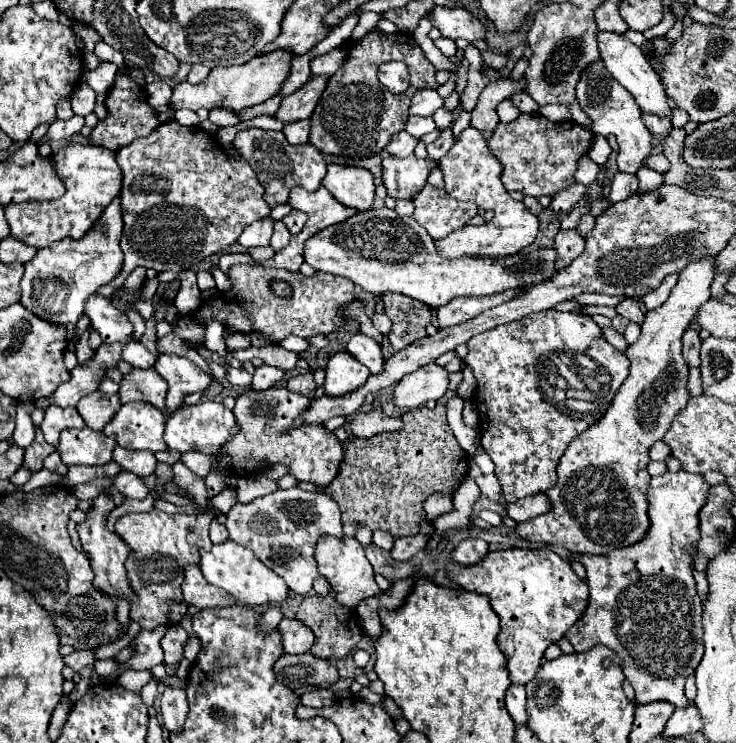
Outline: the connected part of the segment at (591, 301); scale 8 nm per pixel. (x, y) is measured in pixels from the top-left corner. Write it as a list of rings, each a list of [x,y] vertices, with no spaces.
[[[581,294],[577,298],[573,298],[577,304],[581,306],[617,306],[625,296],[605,296],[605,294]]]

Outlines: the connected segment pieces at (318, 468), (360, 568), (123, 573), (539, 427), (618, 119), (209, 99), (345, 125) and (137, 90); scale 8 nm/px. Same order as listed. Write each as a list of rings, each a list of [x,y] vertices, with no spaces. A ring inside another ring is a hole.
[[[269,388],[265,392],[245,392],[237,398],[237,404],[233,408],[233,414],[239,422],[239,432],[233,436],[233,440],[223,448],[231,458],[233,458],[233,474],[243,476],[251,472],[261,472],[269,464],[285,464],[291,468],[291,474],[297,480],[307,480],[307,482],[317,482],[321,486],[329,486],[331,480],[339,472],[339,464],[343,460],[343,444],[335,438],[335,434],[327,432],[323,424],[305,424],[301,428],[293,426],[293,420],[297,414],[301,414],[307,406],[311,404],[311,398],[301,396],[297,392],[289,392],[287,388]]]
[[[325,536],[325,538],[321,538],[319,544],[317,544],[315,560],[317,560],[317,564],[319,564],[319,574],[321,574],[323,578],[327,578],[327,582],[331,584],[331,588],[333,588],[333,592],[335,592],[335,600],[337,600],[341,606],[353,610],[361,600],[381,594],[379,586],[377,586],[375,580],[373,580],[373,568],[371,568],[371,564],[369,564],[369,560],[365,558],[363,546],[361,546],[357,540],[351,540],[351,538],[339,540],[339,538]]]
[[[99,496],[93,500],[93,508],[87,512],[87,520],[83,524],[77,526],[77,532],[79,532],[79,538],[81,538],[81,544],[85,548],[85,552],[89,554],[91,558],[91,568],[95,572],[95,586],[99,590],[103,590],[109,598],[117,600],[117,598],[127,598],[131,602],[137,600],[135,592],[131,590],[129,586],[129,580],[127,580],[127,570],[125,570],[125,558],[129,556],[129,546],[119,538],[115,536],[115,532],[109,532],[105,528],[105,520],[107,520],[107,514],[115,508],[113,500],[109,500],[107,496]]]
[[[543,310],[543,312],[537,312],[533,316],[525,316],[521,320],[515,320],[515,322],[509,322],[509,324],[503,324],[503,326],[497,326],[493,330],[487,330],[483,334],[477,334],[473,336],[469,342],[467,342],[467,356],[463,358],[463,362],[473,370],[473,376],[477,378],[477,392],[475,392],[475,406],[481,414],[481,444],[483,448],[487,450],[487,454],[493,458],[495,462],[495,476],[501,484],[501,494],[507,502],[515,502],[519,498],[525,498],[525,496],[533,496],[533,494],[539,494],[539,492],[545,492],[547,488],[551,488],[555,482],[557,482],[557,474],[555,474],[555,468],[565,452],[565,448],[569,446],[569,442],[579,436],[583,430],[587,430],[591,424],[595,424],[603,414],[605,410],[609,408],[615,392],[619,390],[619,386],[623,384],[623,380],[627,378],[629,374],[629,360],[623,352],[617,352],[601,334],[601,328],[587,316],[577,316],[573,312],[557,312],[557,310]]]
[[[595,60],[593,64],[589,64],[589,68],[585,68],[585,72],[581,72],[581,80],[577,82],[575,92],[577,92],[577,102],[579,102],[581,110],[591,118],[593,132],[601,134],[601,136],[613,134],[617,138],[619,172],[635,174],[641,168],[641,162],[651,152],[651,132],[645,128],[645,124],[641,120],[641,110],[637,108],[637,102],[633,100],[631,92],[625,90],[617,80],[613,80],[613,76],[609,76],[609,72],[607,72],[605,64],[601,64],[601,60]]]
[[[275,50],[269,54],[259,54],[249,64],[241,64],[237,68],[217,66],[197,86],[193,86],[189,82],[179,82],[177,86],[173,86],[173,96],[169,100],[169,106],[173,110],[181,110],[181,108],[189,108],[189,110],[223,108],[223,110],[233,112],[233,110],[243,110],[243,108],[261,104],[261,102],[273,98],[279,92],[279,88],[283,86],[287,74],[289,74],[289,68],[291,68],[291,58],[293,58],[291,52]]]
[[[371,30],[359,42],[347,44],[345,64],[329,78],[329,84],[311,116],[309,144],[323,154],[343,158],[369,158],[385,150],[391,136],[405,128],[409,116],[409,104],[419,88],[437,88],[435,68],[425,58],[411,34],[381,36]],[[389,60],[401,60],[411,74],[409,90],[403,94],[387,92],[377,80],[377,66]]]
[[[117,76],[115,78],[115,84],[107,94],[105,106],[107,106],[107,118],[101,120],[89,136],[89,142],[95,146],[119,150],[119,148],[131,144],[135,138],[149,136],[159,126],[157,114],[153,114],[153,108],[147,104],[145,90],[137,82],[133,82],[129,76]]]

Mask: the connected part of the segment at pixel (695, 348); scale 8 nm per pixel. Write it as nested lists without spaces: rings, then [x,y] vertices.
[[[687,328],[687,332],[683,334],[683,358],[689,364],[689,368],[701,366],[701,362],[699,362],[699,348],[701,348],[699,332],[693,330],[693,328]]]

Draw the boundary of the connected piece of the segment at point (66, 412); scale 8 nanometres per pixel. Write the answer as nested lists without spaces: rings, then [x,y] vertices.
[[[49,406],[41,422],[41,432],[45,436],[45,442],[51,446],[57,446],[61,430],[67,430],[67,428],[85,428],[85,422],[81,420],[77,408]]]

